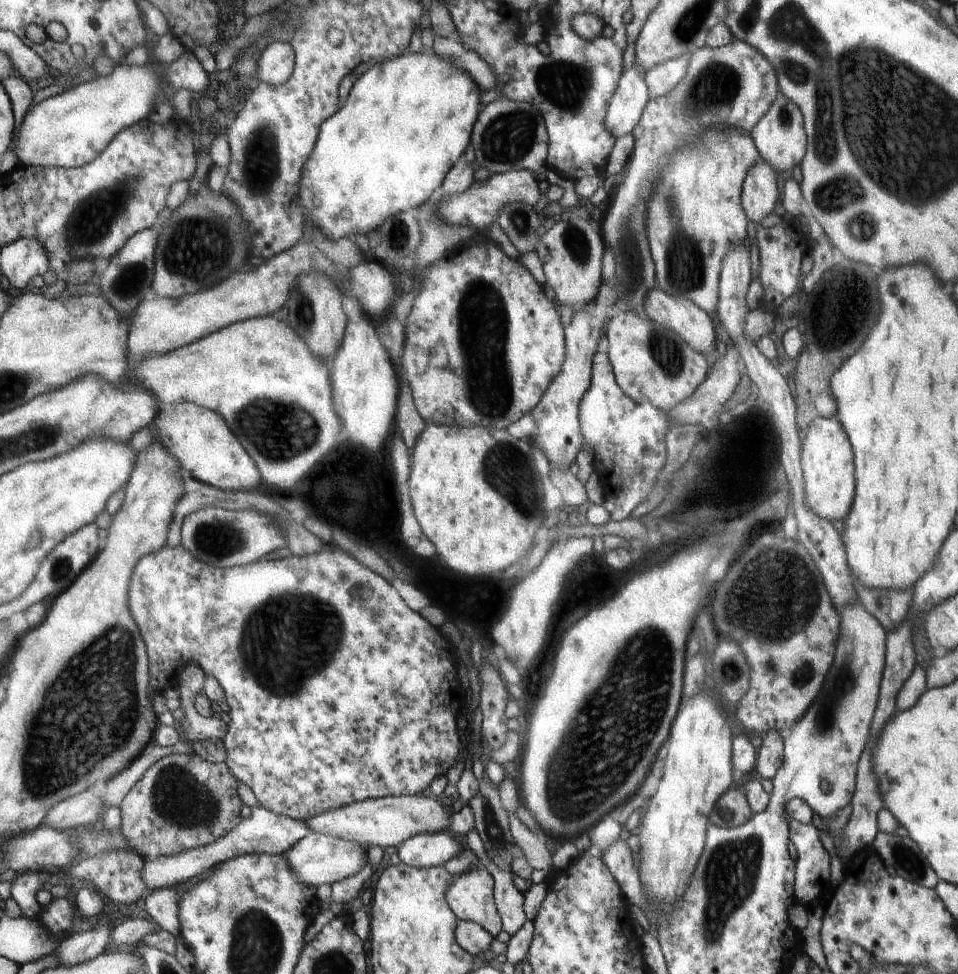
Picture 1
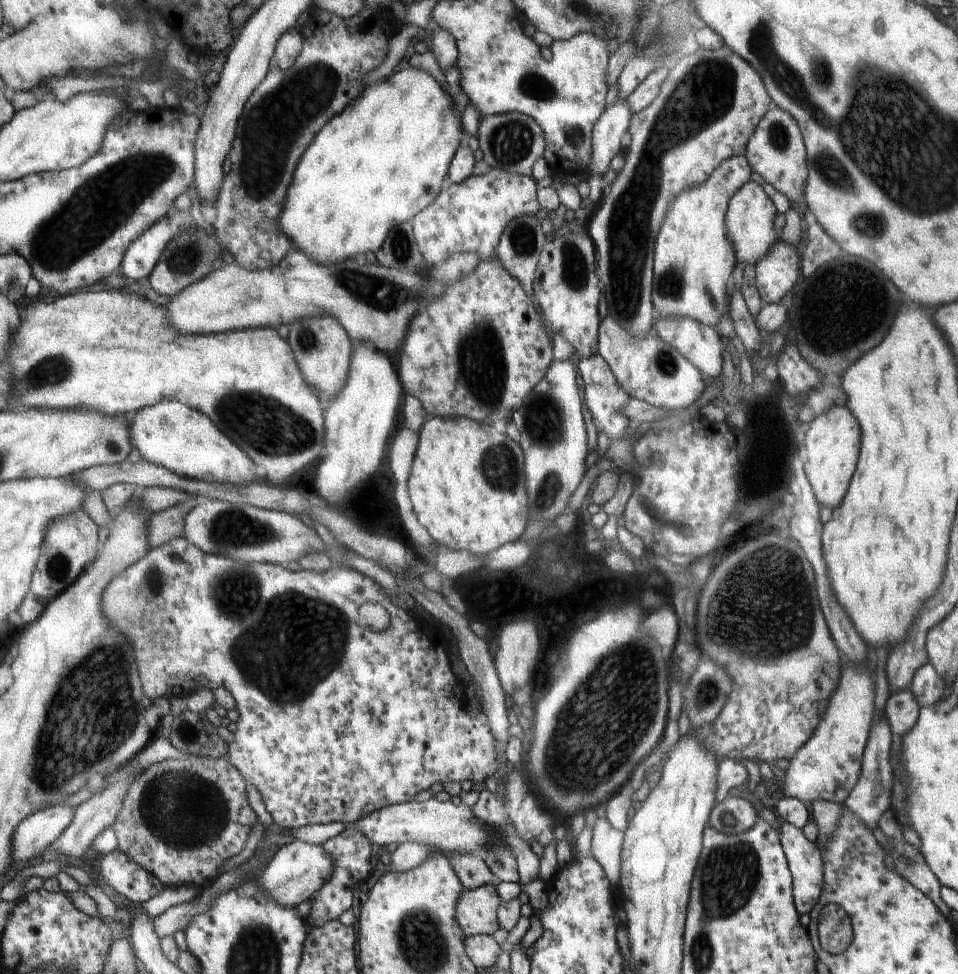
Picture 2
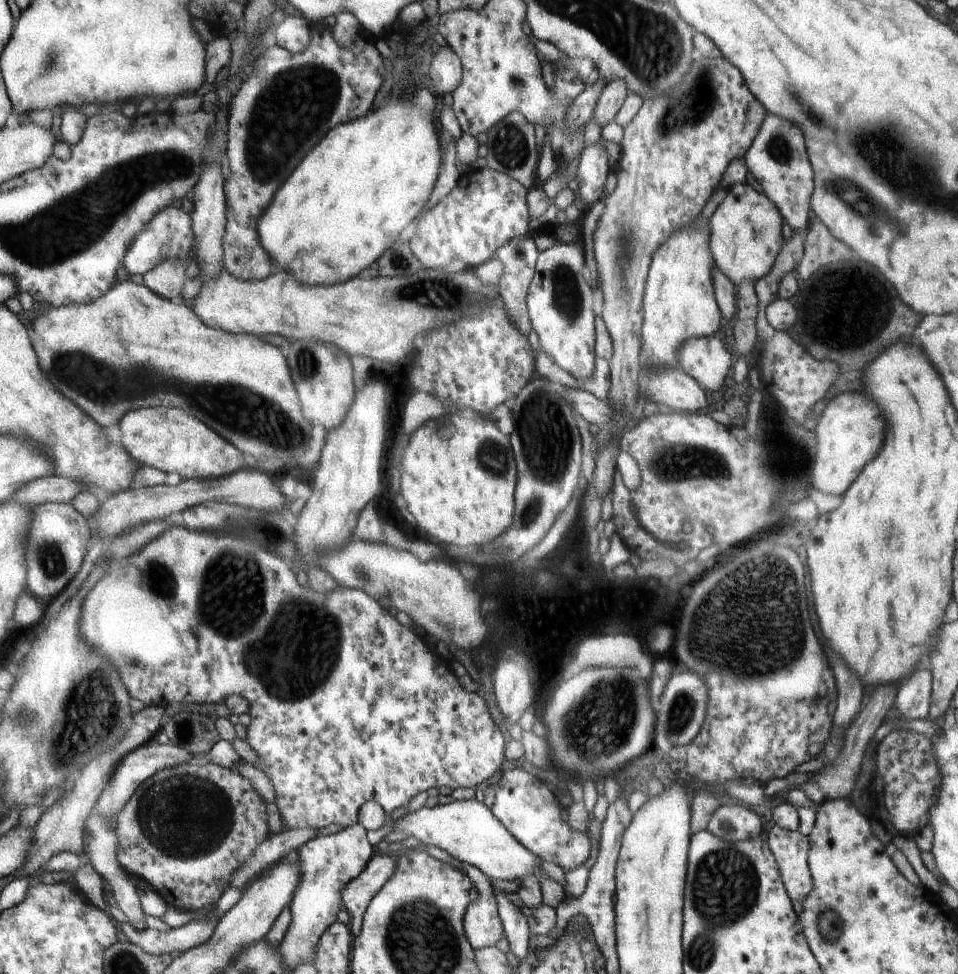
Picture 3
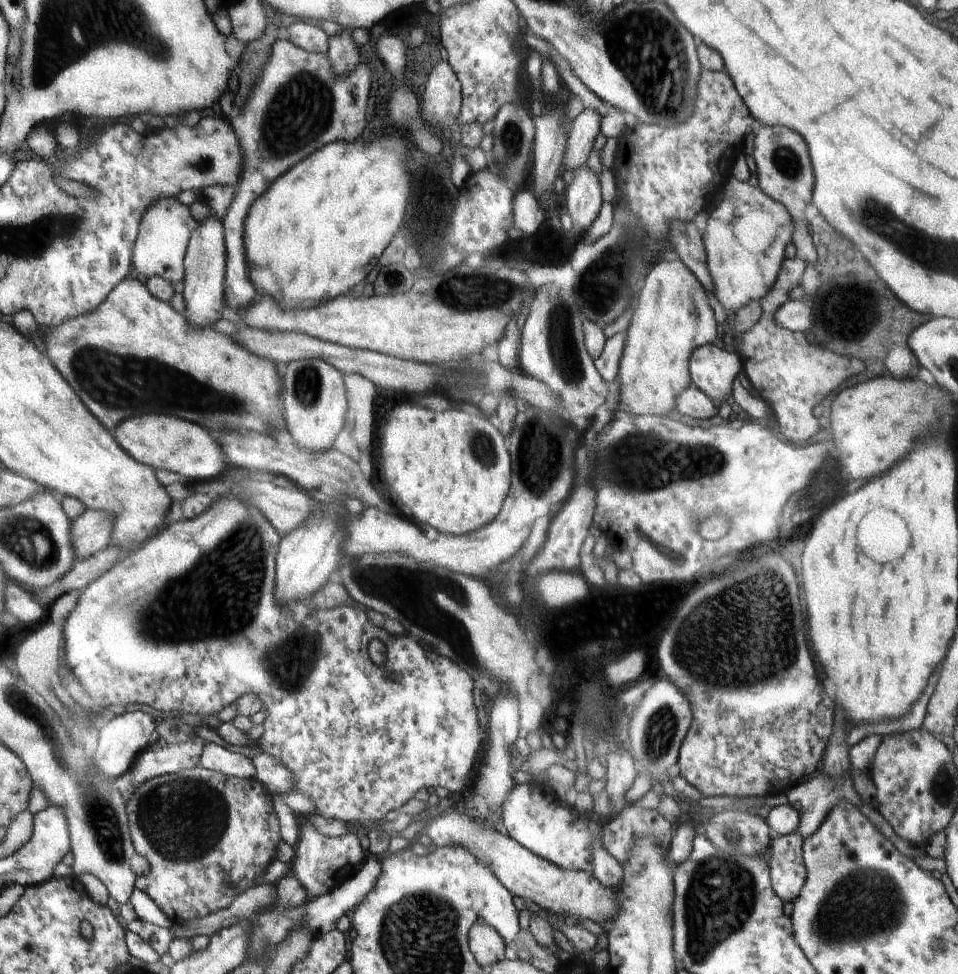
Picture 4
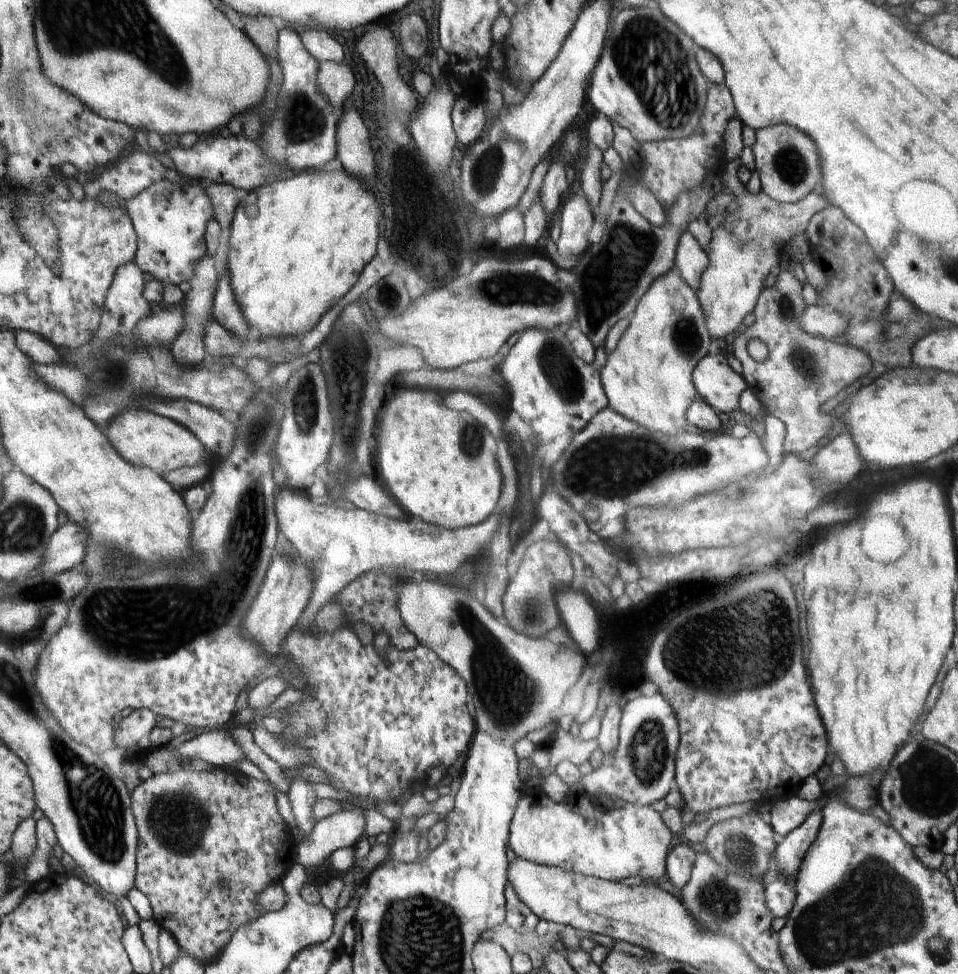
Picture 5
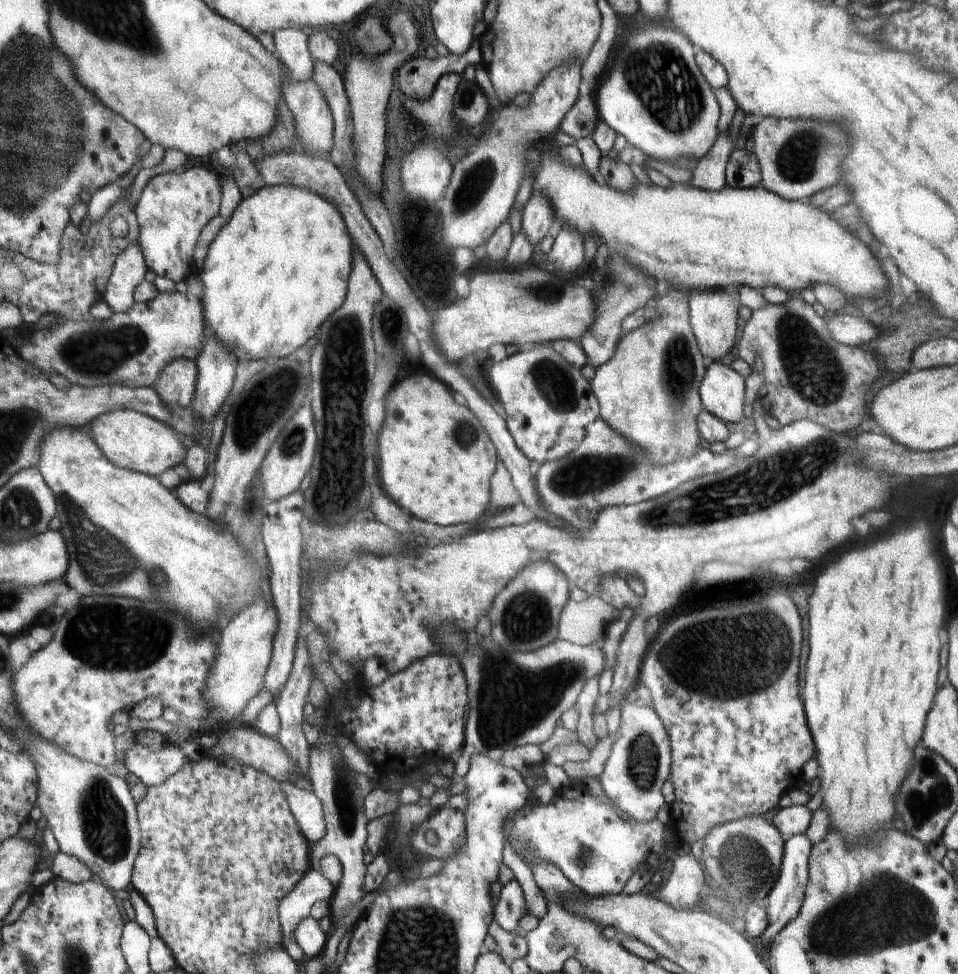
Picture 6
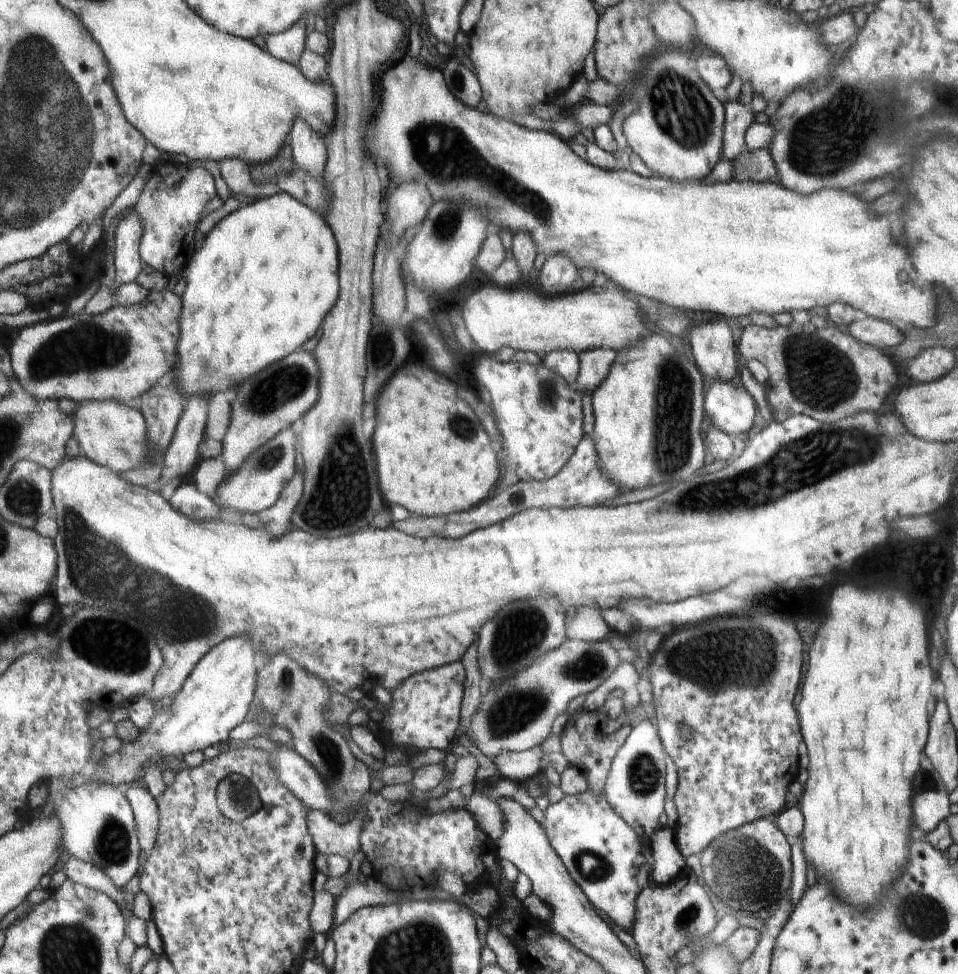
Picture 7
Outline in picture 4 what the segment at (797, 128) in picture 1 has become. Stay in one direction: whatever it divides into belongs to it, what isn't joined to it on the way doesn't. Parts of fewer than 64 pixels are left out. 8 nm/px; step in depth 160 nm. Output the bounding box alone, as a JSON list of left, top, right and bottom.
[753,125,817,266]

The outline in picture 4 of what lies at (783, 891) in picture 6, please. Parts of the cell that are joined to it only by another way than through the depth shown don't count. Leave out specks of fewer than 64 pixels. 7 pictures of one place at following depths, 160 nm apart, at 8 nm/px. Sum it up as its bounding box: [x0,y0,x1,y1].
[786,771,862,841]

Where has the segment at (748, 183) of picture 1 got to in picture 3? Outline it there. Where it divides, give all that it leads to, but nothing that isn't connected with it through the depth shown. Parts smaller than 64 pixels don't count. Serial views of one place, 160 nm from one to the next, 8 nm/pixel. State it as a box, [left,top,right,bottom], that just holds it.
[709,183,782,288]

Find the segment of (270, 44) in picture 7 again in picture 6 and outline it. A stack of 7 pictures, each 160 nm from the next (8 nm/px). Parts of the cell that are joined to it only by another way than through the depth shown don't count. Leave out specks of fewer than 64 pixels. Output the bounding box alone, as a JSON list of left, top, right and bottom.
[273,29,315,81]

